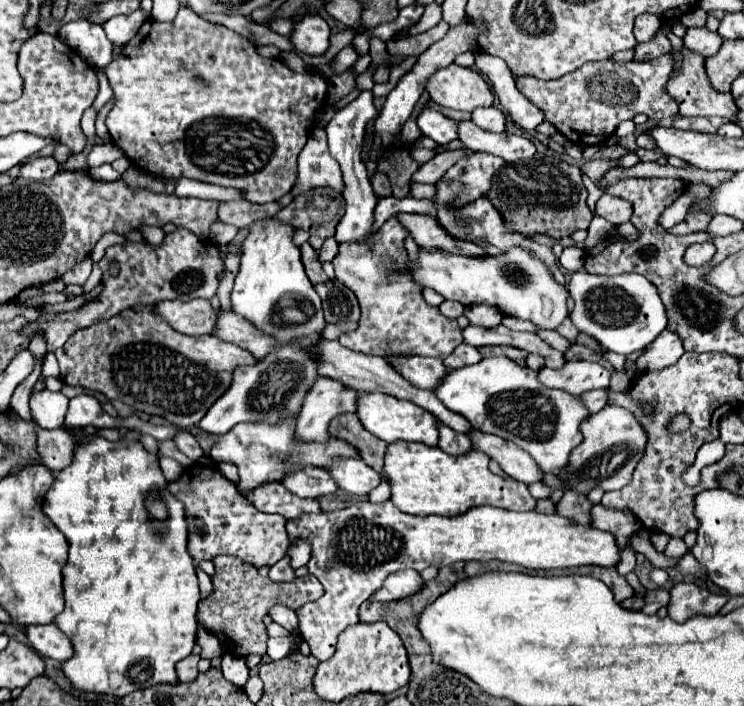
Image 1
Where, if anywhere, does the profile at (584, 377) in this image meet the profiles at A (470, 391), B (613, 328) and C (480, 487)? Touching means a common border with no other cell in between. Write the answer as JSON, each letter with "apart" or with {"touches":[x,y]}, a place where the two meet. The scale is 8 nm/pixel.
{"A":{"touches":[553,387]},"B":"apart","C":"apart"}

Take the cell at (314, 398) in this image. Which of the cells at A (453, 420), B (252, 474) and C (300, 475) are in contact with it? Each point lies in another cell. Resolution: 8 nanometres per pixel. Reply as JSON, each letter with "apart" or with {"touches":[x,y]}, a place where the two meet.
{"A":{"touches":[338,382]},"B":{"touches":[306,443]},"C":"apart"}

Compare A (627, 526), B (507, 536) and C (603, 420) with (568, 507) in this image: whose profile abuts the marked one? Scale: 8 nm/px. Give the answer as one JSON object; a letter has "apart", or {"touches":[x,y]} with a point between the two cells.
{"A":{"touches":[589,515]},"B":{"touches":[572,520]},"C":{"touches":[578,493]}}

